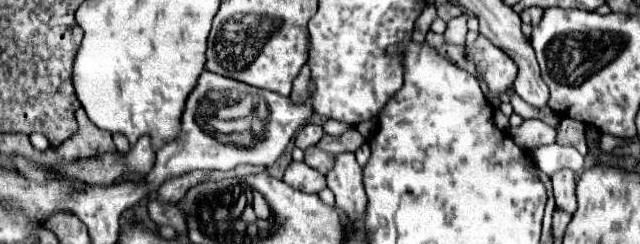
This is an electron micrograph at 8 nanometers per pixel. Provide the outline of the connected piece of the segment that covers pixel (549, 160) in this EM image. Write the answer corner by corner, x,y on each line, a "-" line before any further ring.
558,144
540,146
532,152
532,158
534,164
548,176
552,176
562,168
572,168
574,172
580,172
584,168
584,156
572,146
558,146

